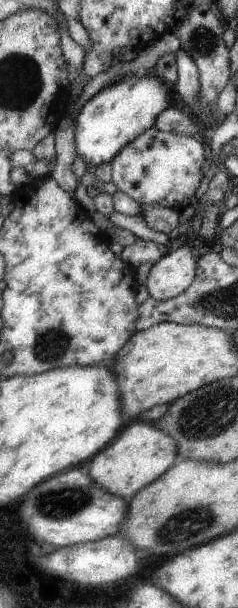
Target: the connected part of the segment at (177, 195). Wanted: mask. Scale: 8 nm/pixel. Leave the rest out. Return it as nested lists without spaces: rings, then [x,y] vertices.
[[[154,125],[111,159],[111,181],[142,206],[161,205],[178,210],[184,199],[195,195],[204,177],[204,157],[204,145],[195,136],[163,132]]]

